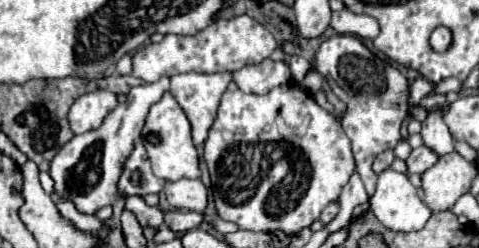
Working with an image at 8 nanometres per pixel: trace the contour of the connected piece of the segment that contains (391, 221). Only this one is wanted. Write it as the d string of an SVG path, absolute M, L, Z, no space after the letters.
M385 170L379 174L377 190L369 200L379 222L395 232L421 230L431 218L431 210L417 196L417 188L405 174Z

